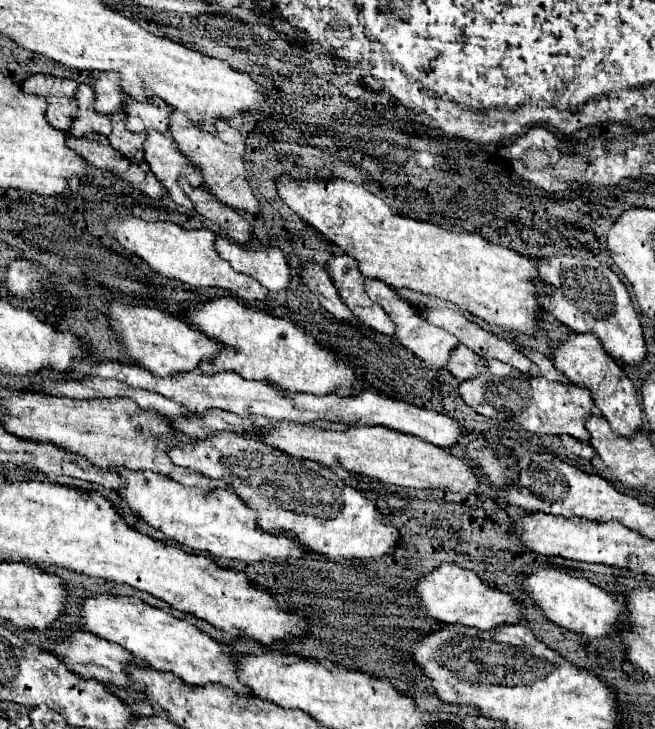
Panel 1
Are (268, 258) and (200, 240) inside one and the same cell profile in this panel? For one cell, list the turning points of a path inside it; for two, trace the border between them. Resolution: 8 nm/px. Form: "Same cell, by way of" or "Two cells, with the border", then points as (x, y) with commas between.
Two cells, with the border (218, 236), (215, 248), (222, 256), (222, 259), (228, 261), (236, 271), (253, 277), (258, 283), (266, 287), (269, 292)

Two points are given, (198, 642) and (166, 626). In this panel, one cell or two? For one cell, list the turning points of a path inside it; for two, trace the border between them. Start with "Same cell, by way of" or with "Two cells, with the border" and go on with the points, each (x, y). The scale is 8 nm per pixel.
Same cell, by way of (182, 635)

